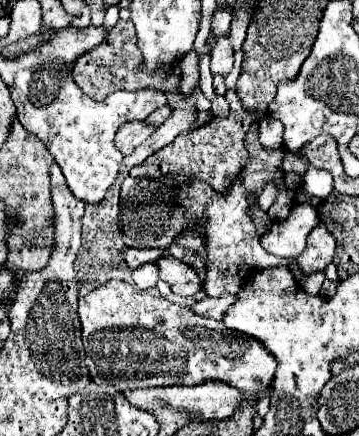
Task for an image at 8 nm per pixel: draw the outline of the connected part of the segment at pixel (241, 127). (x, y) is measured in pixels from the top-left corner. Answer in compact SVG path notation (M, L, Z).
M227 91L225 99L231 107L227 117L213 117L209 123L197 127L195 131L181 133L171 145L163 147L159 153L151 155L147 161L133 167L129 171L129 175L131 177L163 177L163 175L167 175L167 177L175 179L177 183L203 179L219 193L227 191L227 185L231 185L231 181L237 177L237 173L247 163L249 153L243 145L243 137L245 137L253 117L243 109L241 103L237 103L235 91Z

